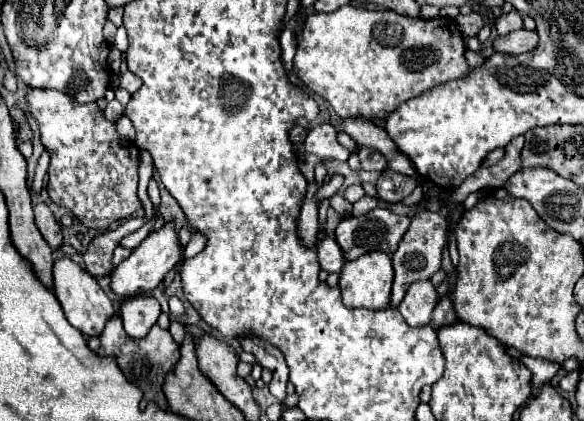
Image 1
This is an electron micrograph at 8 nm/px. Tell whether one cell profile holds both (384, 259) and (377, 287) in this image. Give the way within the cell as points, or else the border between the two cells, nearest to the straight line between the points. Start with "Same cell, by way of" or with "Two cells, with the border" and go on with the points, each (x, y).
Same cell, by way of (375, 281)

